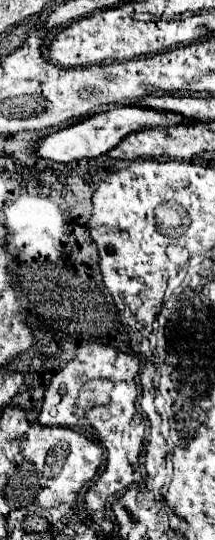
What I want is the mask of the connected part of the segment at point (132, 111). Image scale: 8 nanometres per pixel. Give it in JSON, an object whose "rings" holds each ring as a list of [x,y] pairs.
{"rings":[[[135,105],[121,107],[121,109],[109,109],[105,113],[95,113],[57,133],[41,137],[37,141],[37,145],[31,149],[31,153],[35,153],[39,159],[51,159],[51,161],[59,161],[59,163],[69,163],[69,161],[77,161],[77,159],[85,159],[85,157],[99,157],[99,155],[111,151],[113,147],[117,147],[119,141],[133,131],[139,131],[143,127],[175,125],[175,123],[187,123],[187,121],[189,119],[183,119],[183,115],[175,115],[171,111],[167,113],[167,111],[155,111],[155,109],[141,109]]]}

